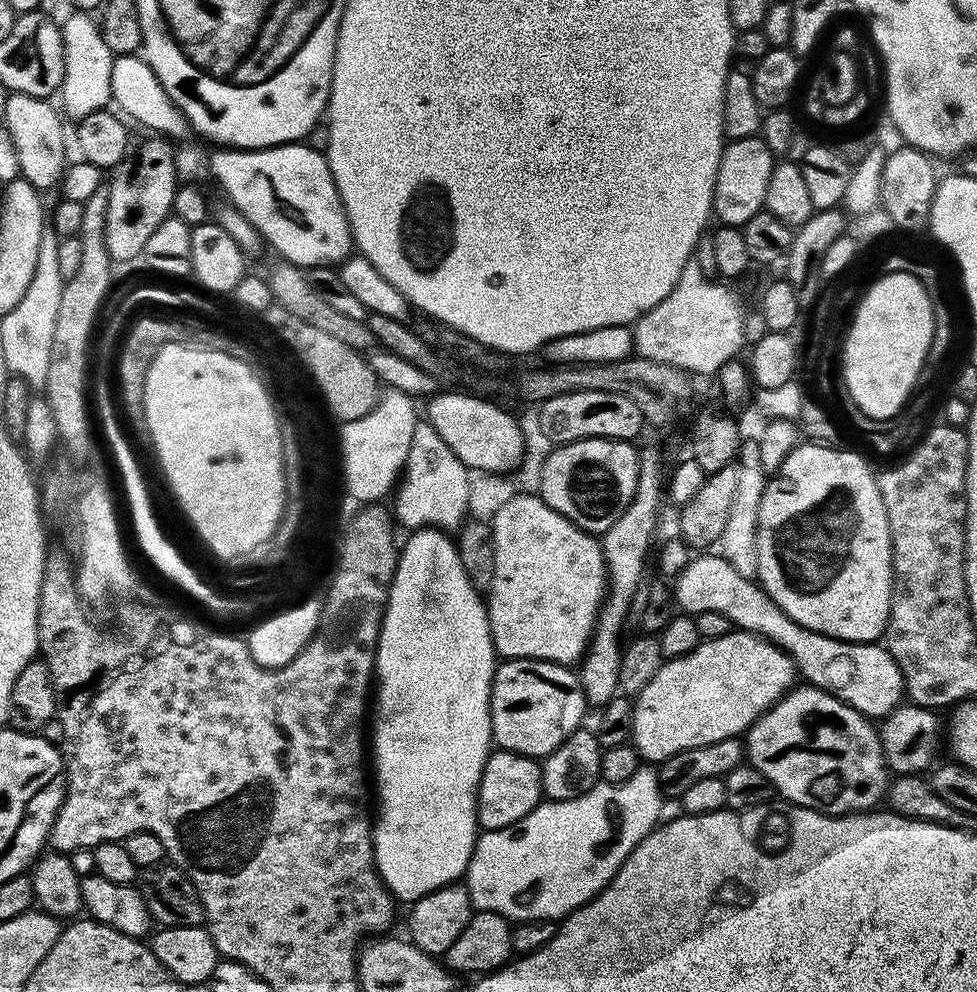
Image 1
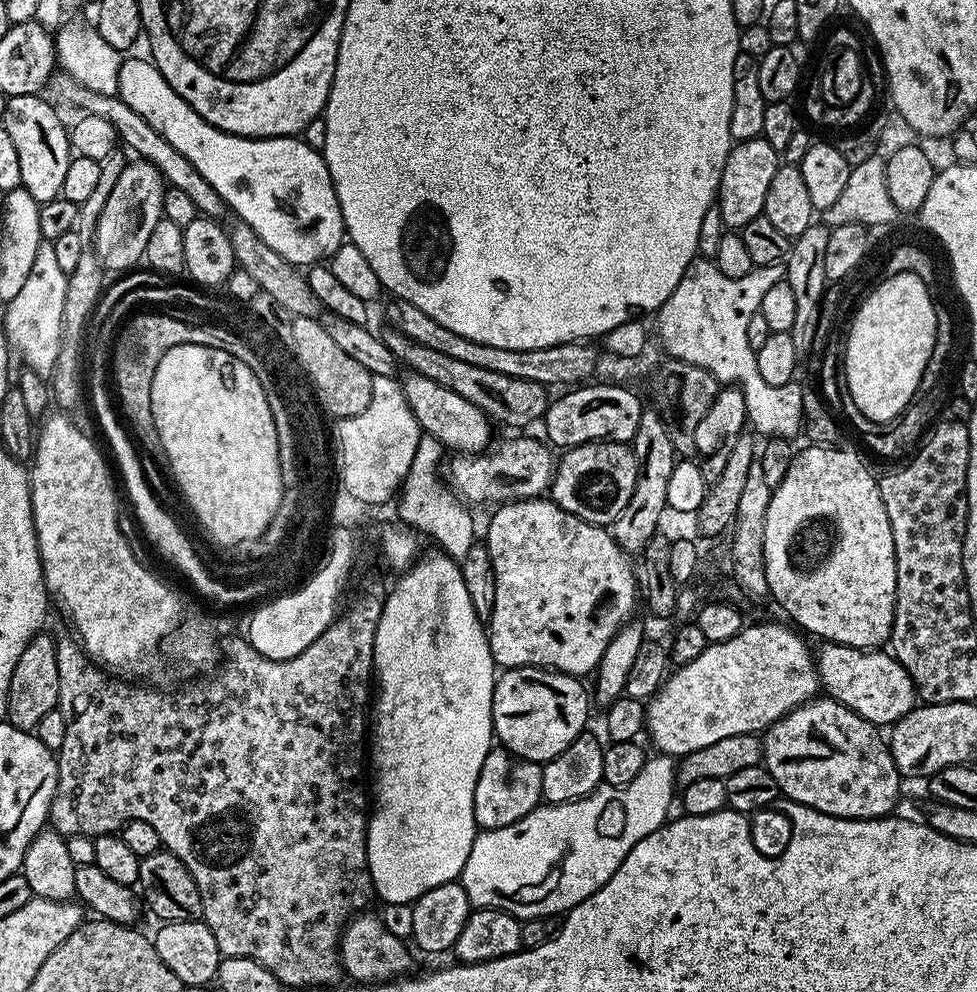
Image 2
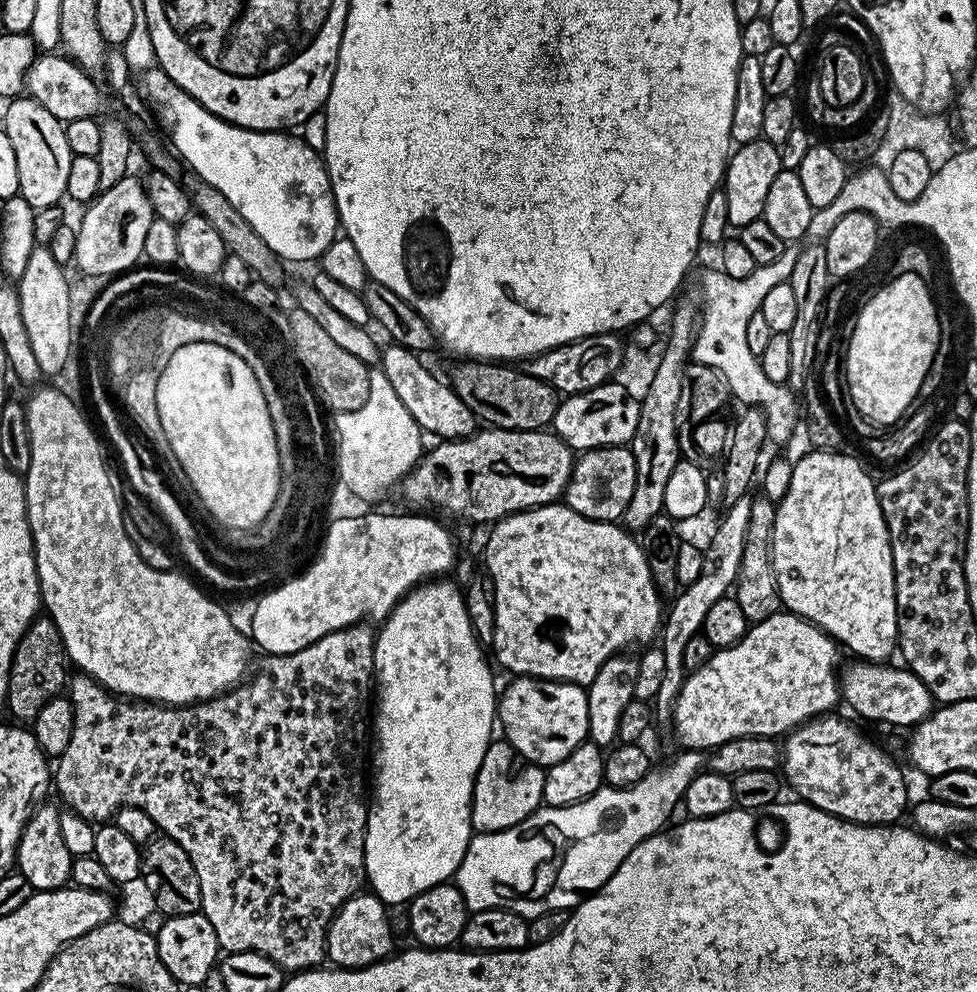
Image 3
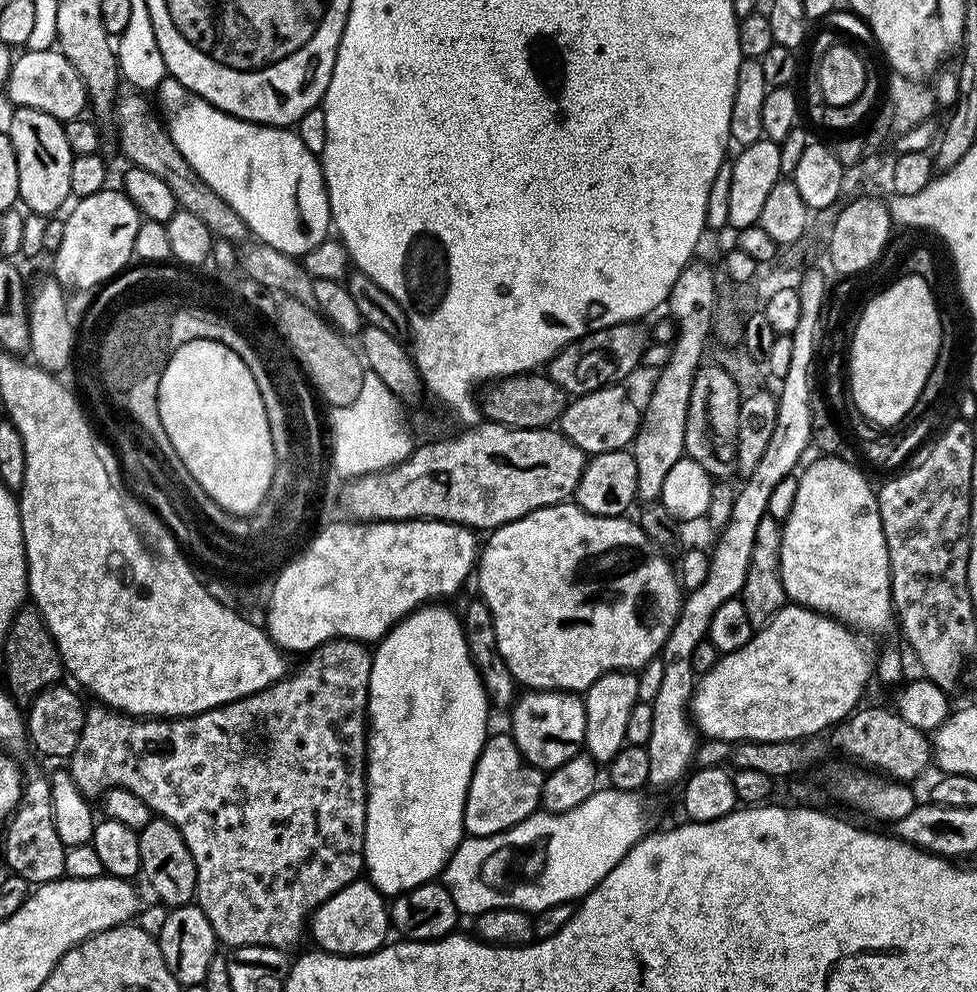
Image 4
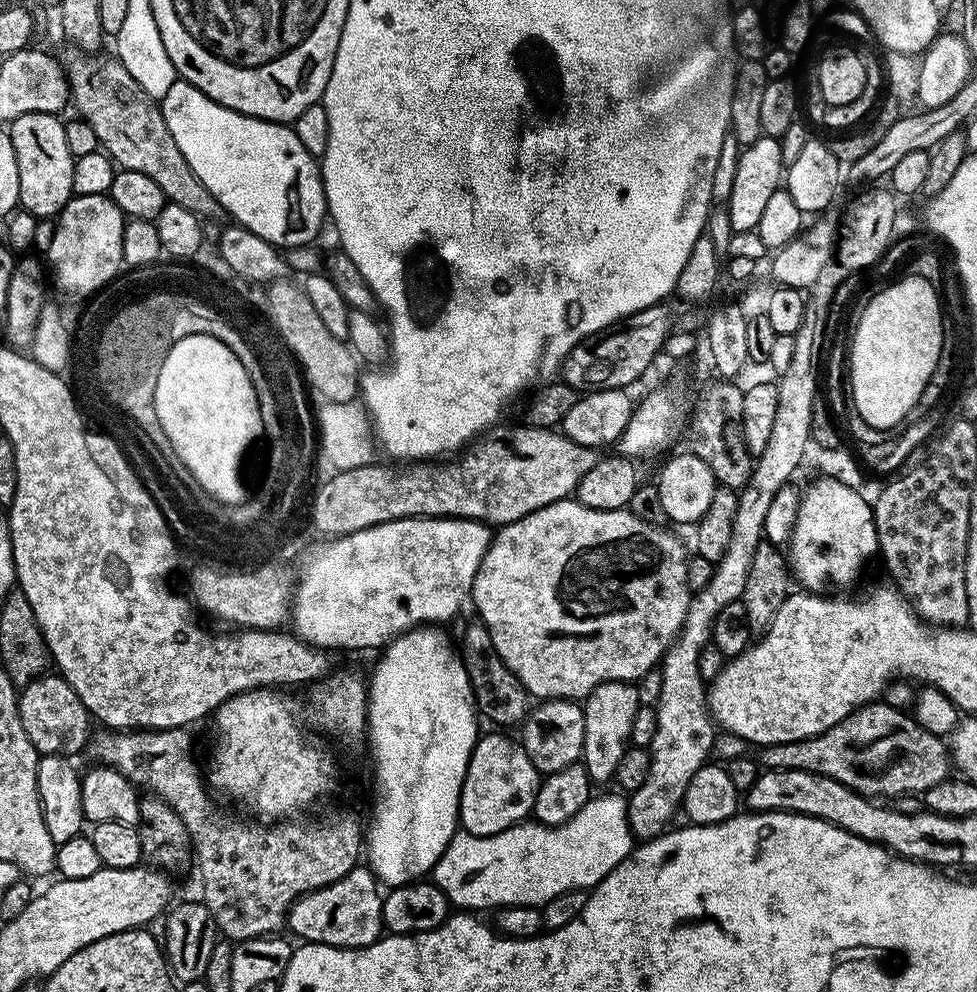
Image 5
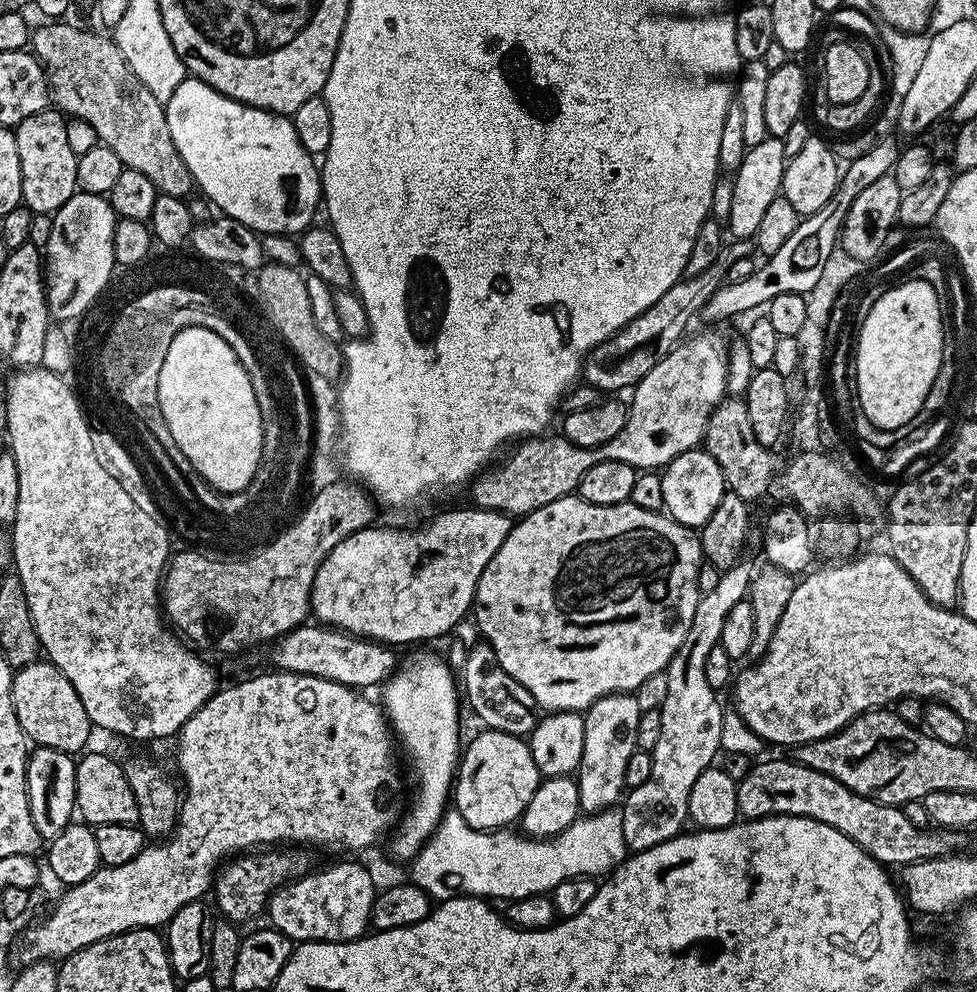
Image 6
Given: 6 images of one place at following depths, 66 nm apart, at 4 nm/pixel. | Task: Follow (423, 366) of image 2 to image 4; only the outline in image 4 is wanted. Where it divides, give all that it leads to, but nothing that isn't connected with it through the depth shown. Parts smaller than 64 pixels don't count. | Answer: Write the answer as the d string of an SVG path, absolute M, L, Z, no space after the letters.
M526 372L523 376L506 376L491 381L478 396L478 412L485 421L511 428L550 428L567 410L570 397L546 374Z

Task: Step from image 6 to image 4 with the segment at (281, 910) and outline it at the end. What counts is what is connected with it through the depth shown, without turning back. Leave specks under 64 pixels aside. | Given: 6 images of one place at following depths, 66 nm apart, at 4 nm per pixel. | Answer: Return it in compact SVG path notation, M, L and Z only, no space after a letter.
M364 878L338 890L338 894L322 902L322 906L318 906L310 917L310 936L316 939L315 947L334 956L365 956L376 952L389 939L388 932L389 905L378 889Z

